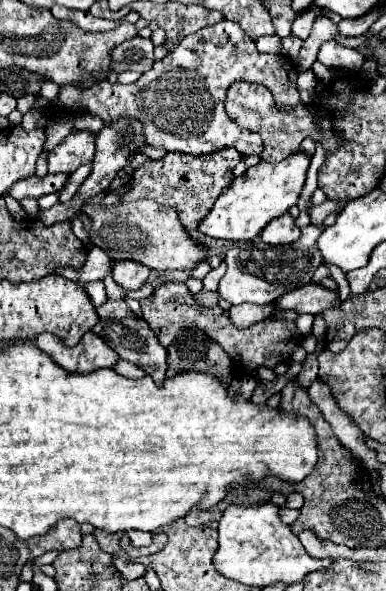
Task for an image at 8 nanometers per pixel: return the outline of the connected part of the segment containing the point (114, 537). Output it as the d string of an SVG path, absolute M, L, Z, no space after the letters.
M95 529L93 534L95 534L101 550L105 550L105 552L109 552L113 556L121 556L124 553L119 544L121 538L125 535L124 532L111 533L105 532L105 530Z

